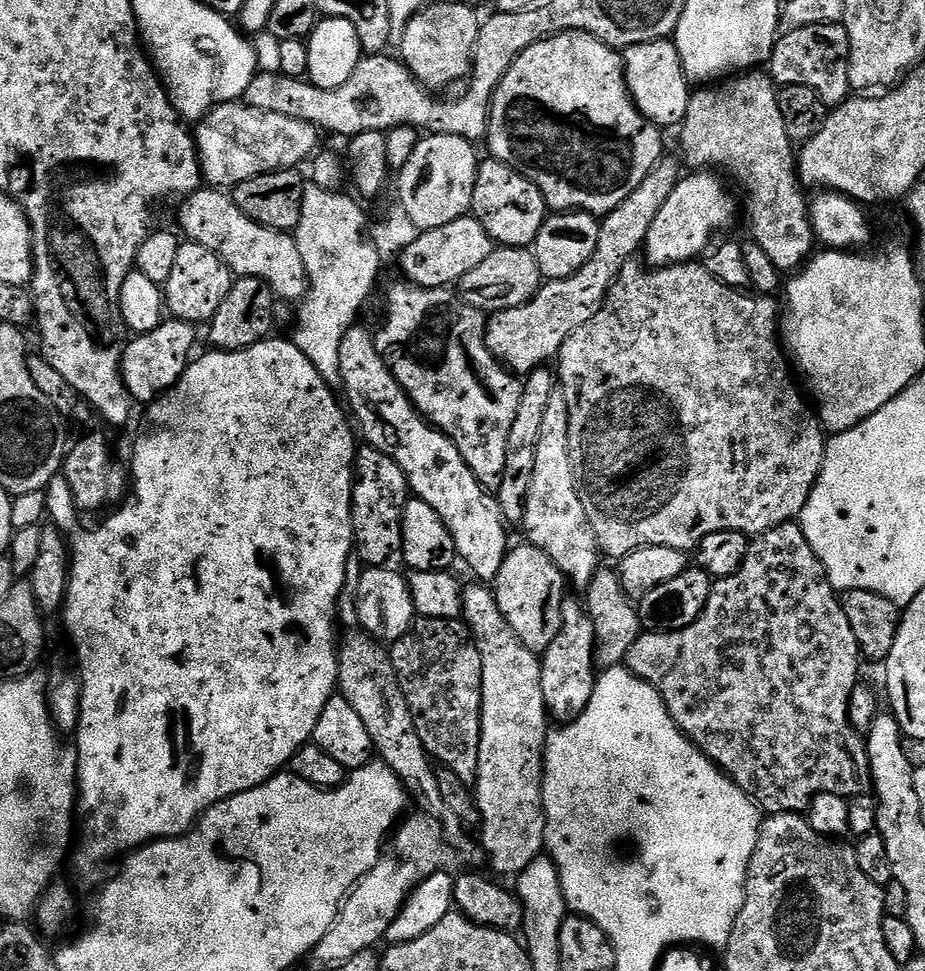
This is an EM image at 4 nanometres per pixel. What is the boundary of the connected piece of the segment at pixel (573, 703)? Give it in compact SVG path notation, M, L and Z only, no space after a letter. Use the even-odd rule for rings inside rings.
M572 594L565 595L562 602L562 630L558 630L554 642L550 642L548 649L542 653L540 669L542 694L549 713L555 719L557 716L560 722L577 720L582 710L590 706L590 698L598 679L594 622L583 599L575 600Z

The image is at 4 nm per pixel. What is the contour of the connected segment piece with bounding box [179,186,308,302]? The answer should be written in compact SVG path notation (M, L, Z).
M211 186L197 188L183 197L181 204L184 205L180 208L179 231L191 243L214 250L214 254L218 254L237 277L253 276L264 280L281 301L303 300L308 292L308 279L306 266L302 266L302 254L298 254L295 235L280 232L277 228L263 228L238 210L227 191Z

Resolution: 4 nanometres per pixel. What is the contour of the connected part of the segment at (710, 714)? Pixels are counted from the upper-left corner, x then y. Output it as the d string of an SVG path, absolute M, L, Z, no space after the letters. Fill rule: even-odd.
M799 523L783 524L766 530L760 536L751 537L746 558L734 574L721 576L712 585L712 593L706 602L706 610L690 626L673 632L641 631L638 642L630 646L624 664L638 678L652 684L666 702L668 713L685 736L703 752L706 758L716 763L743 792L753 797L765 813L803 813L818 795L830 794L845 798L867 796L873 791L872 771L868 761L868 746L865 737L853 728L848 707L850 694L854 694L860 676L862 655L858 639L850 628L841 597L824 573L824 563L814 554L810 542L804 537Z

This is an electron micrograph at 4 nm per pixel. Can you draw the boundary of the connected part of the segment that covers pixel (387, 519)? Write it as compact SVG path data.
M367 446L357 451L352 477L352 539L361 565L387 565L388 559L400 552L402 514L409 498L408 479L394 458Z

